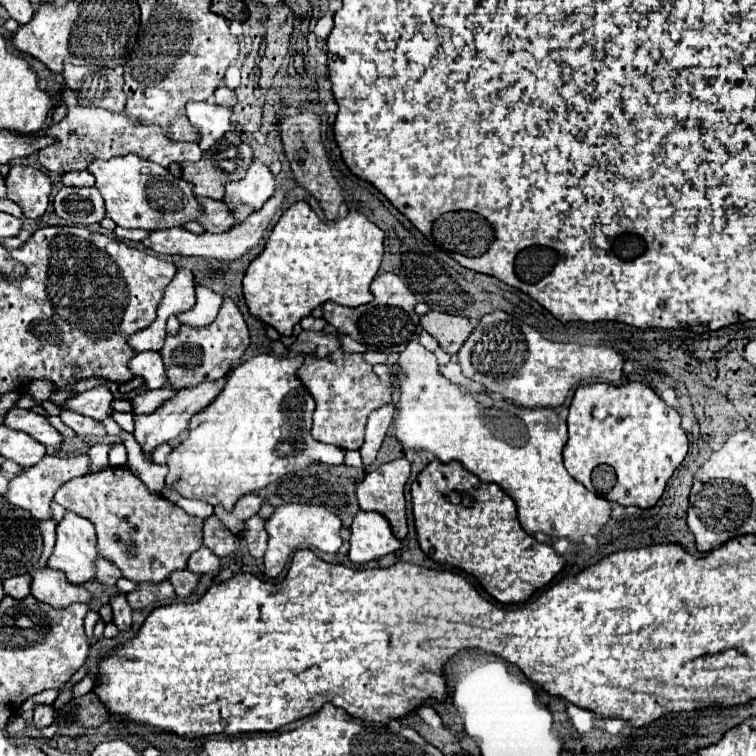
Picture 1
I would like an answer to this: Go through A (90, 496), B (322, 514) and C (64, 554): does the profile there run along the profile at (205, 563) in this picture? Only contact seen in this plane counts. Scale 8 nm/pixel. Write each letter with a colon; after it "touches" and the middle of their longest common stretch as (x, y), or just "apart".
A: touches (190, 555)
B: apart
C: apart

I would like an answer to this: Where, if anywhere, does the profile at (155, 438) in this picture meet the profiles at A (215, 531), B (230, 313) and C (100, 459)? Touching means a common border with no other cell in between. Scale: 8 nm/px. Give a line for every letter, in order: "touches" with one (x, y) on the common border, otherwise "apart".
A: apart
B: touches (202, 380)
C: apart

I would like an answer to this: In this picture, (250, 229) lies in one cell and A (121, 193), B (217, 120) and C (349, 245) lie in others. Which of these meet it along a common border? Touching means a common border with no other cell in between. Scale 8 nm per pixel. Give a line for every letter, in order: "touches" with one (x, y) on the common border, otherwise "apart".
A: touches (165, 229)
B: apart
C: touches (272, 225)

